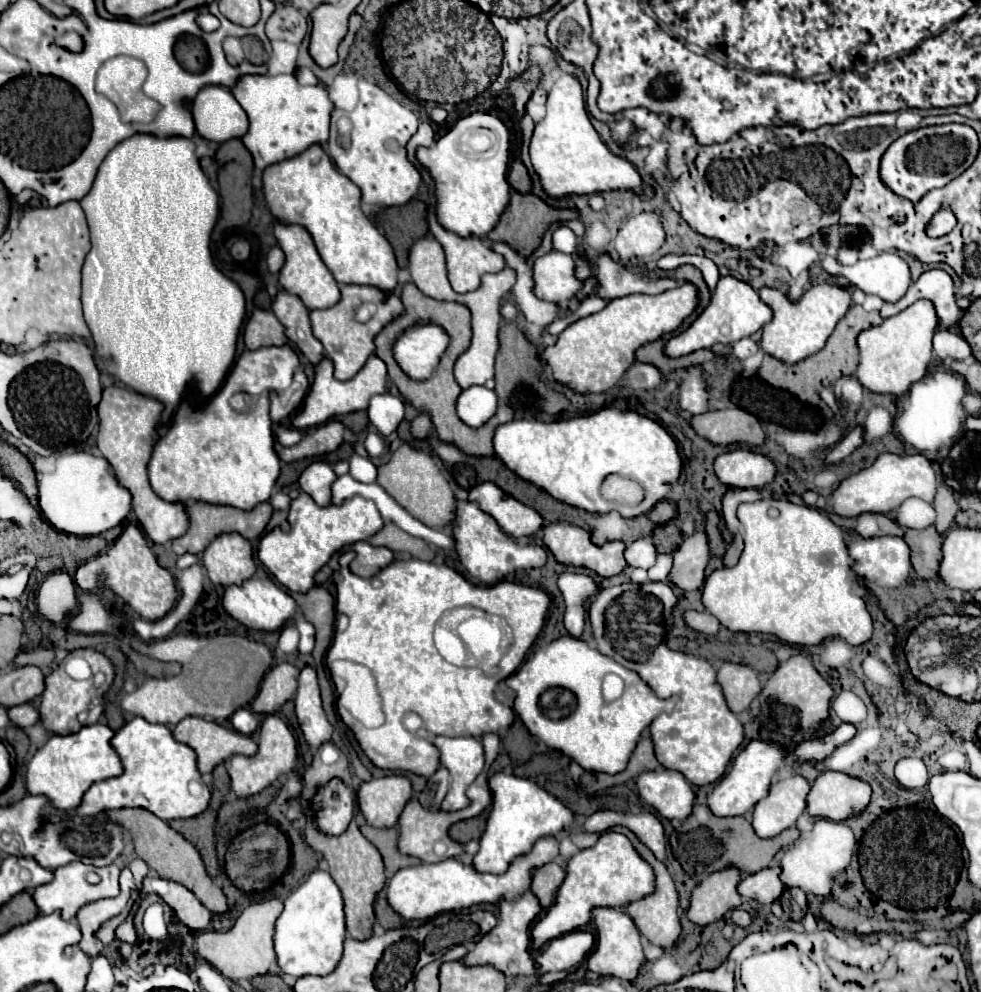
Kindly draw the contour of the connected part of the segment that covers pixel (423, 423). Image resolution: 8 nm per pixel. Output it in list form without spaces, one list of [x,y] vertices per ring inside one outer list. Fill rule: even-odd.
[[[418,414],[418,418],[412,420],[412,434],[416,438],[426,438],[432,432],[432,422],[426,416],[428,414]]]

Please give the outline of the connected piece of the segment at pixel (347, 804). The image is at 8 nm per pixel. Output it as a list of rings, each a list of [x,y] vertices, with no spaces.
[[[334,778],[317,791],[310,806],[322,832],[342,834],[355,815],[355,795],[342,780]]]

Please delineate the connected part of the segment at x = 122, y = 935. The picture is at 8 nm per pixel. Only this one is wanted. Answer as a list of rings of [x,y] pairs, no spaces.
[[[131,913],[126,920],[118,926],[115,931],[115,937],[126,943],[135,944],[136,942],[136,930],[134,928],[134,913]]]

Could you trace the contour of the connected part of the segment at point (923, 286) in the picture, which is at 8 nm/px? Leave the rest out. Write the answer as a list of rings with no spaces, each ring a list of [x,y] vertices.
[[[940,268],[926,270],[920,274],[920,278],[916,282],[910,284],[906,294],[898,302],[894,302],[894,304],[886,302],[880,310],[880,316],[890,318],[890,316],[902,312],[904,308],[908,308],[910,304],[914,304],[916,300],[926,298],[936,306],[936,314],[938,314],[940,324],[948,328],[948,326],[956,324],[960,314],[962,314],[962,310],[956,304],[954,290],[956,290],[956,286],[954,286],[948,272],[944,272]]]

